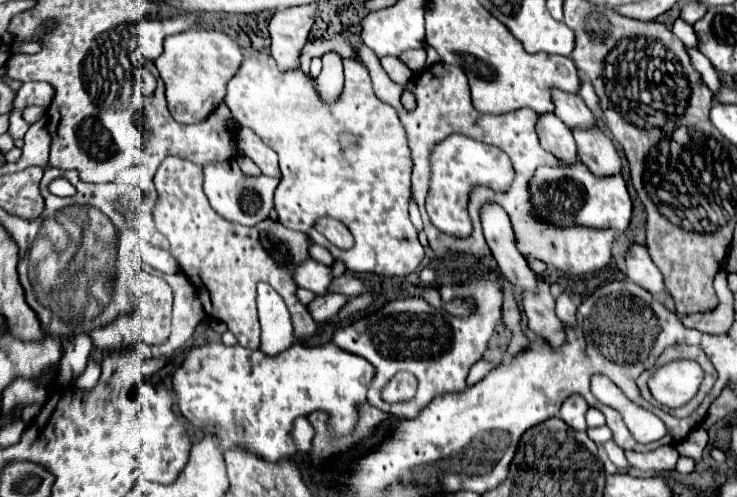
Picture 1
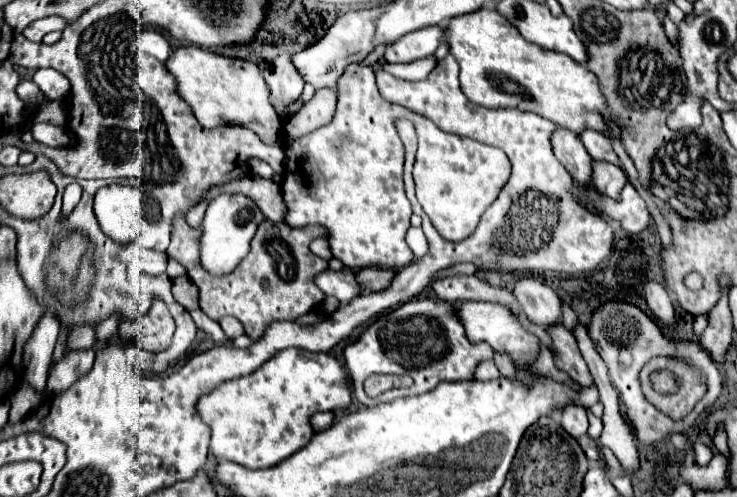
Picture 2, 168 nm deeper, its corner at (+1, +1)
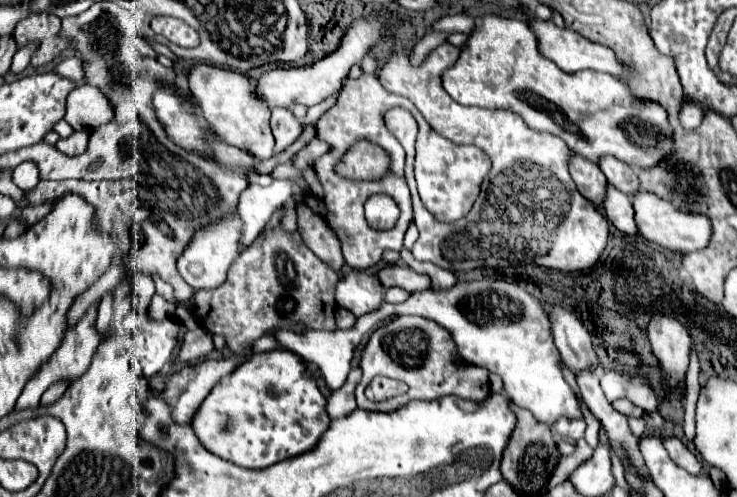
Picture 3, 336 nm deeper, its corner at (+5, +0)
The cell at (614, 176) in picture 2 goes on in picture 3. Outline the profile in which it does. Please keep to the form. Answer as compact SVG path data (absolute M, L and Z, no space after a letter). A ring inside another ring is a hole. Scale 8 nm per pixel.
M608 185L608 195L604 201L604 211L608 215L608 219L614 223L616 229L620 229L626 235L638 235L638 225L634 221L634 207L632 201L620 193L618 189L614 189L612 185Z

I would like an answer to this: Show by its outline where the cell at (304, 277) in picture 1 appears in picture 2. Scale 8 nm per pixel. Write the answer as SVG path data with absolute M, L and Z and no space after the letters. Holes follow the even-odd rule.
M350 268L334 272L334 270L324 270L314 278L314 284L326 294L326 296L336 296L342 304L350 302L354 296L360 294L360 288L354 280L354 272Z

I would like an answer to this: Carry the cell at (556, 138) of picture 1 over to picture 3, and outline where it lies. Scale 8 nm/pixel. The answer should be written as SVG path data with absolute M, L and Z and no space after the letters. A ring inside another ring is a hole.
M574 155L570 159L570 175L578 187L578 191L596 207L602 207L602 201L606 197L606 177L600 171L598 165L582 159L580 155Z

